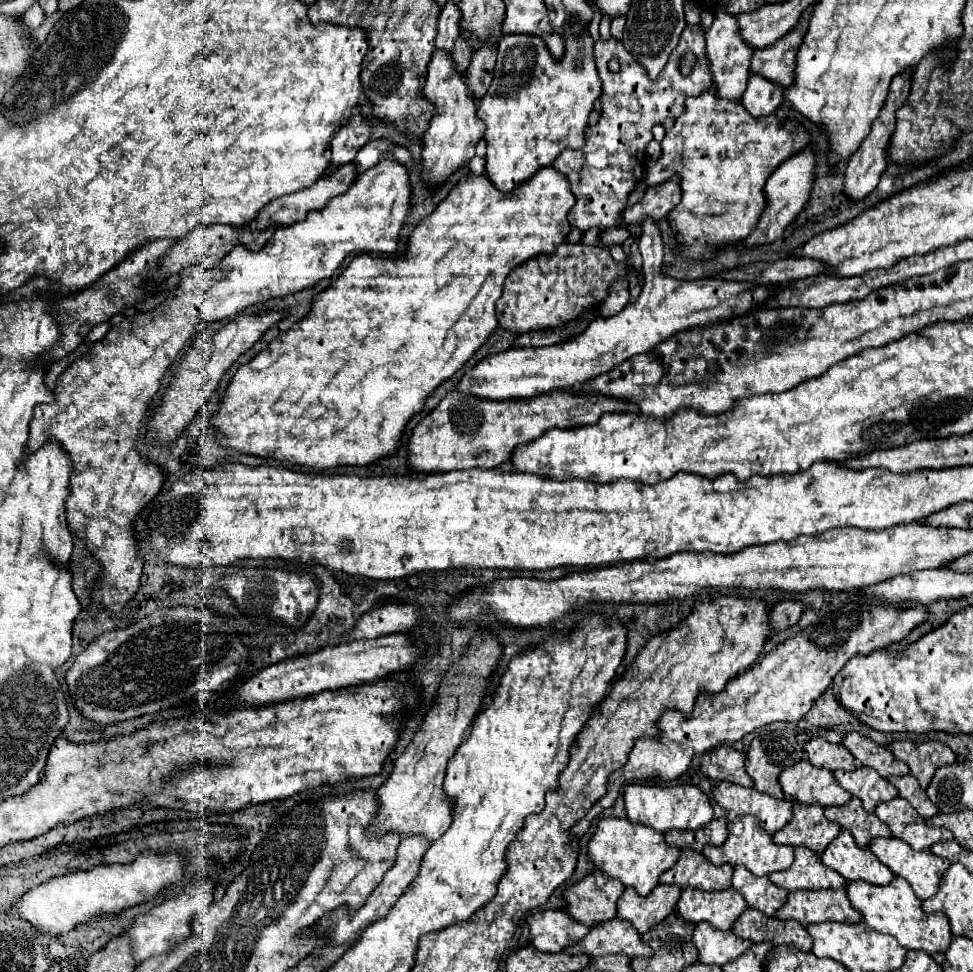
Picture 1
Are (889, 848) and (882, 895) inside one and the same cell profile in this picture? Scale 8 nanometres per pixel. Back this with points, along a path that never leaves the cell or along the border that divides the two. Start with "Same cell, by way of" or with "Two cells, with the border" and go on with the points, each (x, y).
Two cells, with the border (895, 877), (904, 878), (912, 887), (912, 890), (914, 890), (916, 896), (922, 901)

